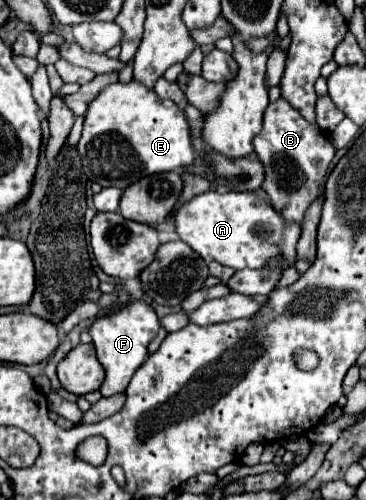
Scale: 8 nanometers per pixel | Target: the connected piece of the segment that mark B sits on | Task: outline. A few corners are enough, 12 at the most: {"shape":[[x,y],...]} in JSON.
{"shape":[[284,98],[254,152],[272,208],[302,226],[336,154]]}

